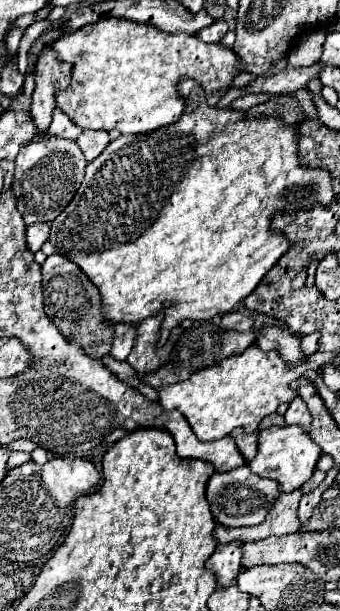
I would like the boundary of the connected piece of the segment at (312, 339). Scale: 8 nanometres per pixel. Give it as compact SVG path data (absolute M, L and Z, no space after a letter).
M318 333L300 335L300 341L302 341L302 345L304 345L304 353L306 353L306 355L312 355L312 353L318 351L318 339L320 339Z

